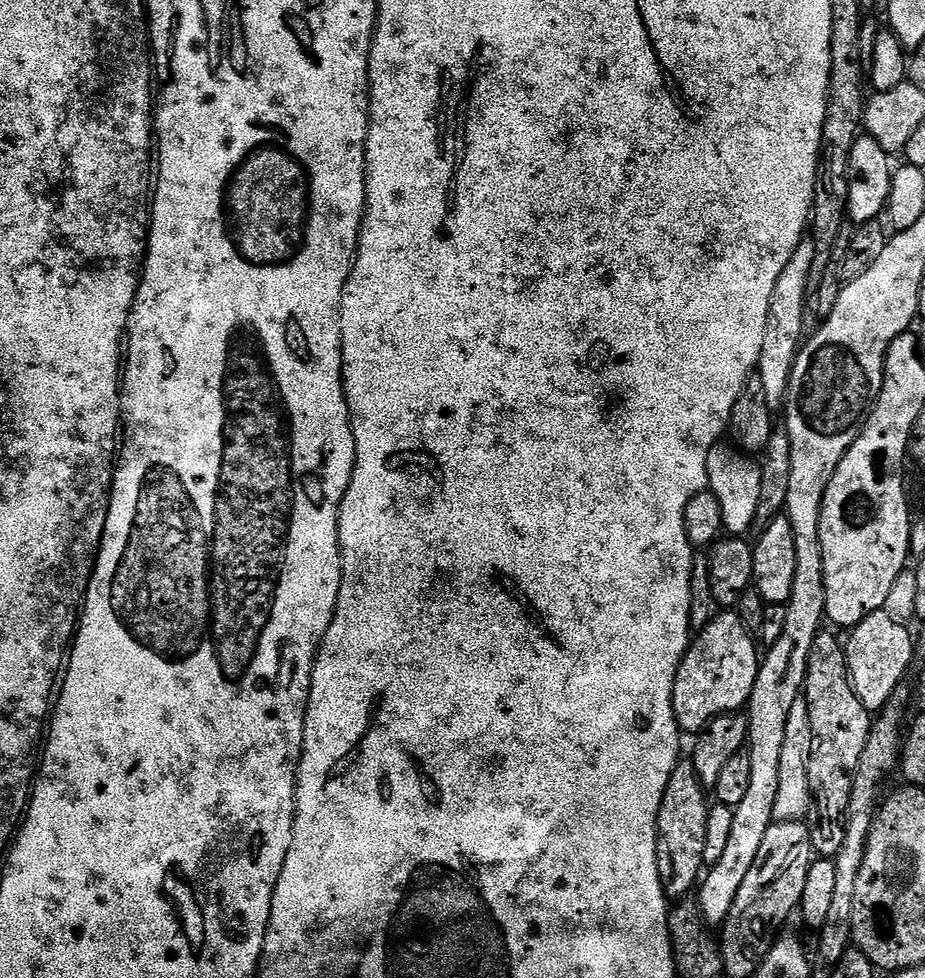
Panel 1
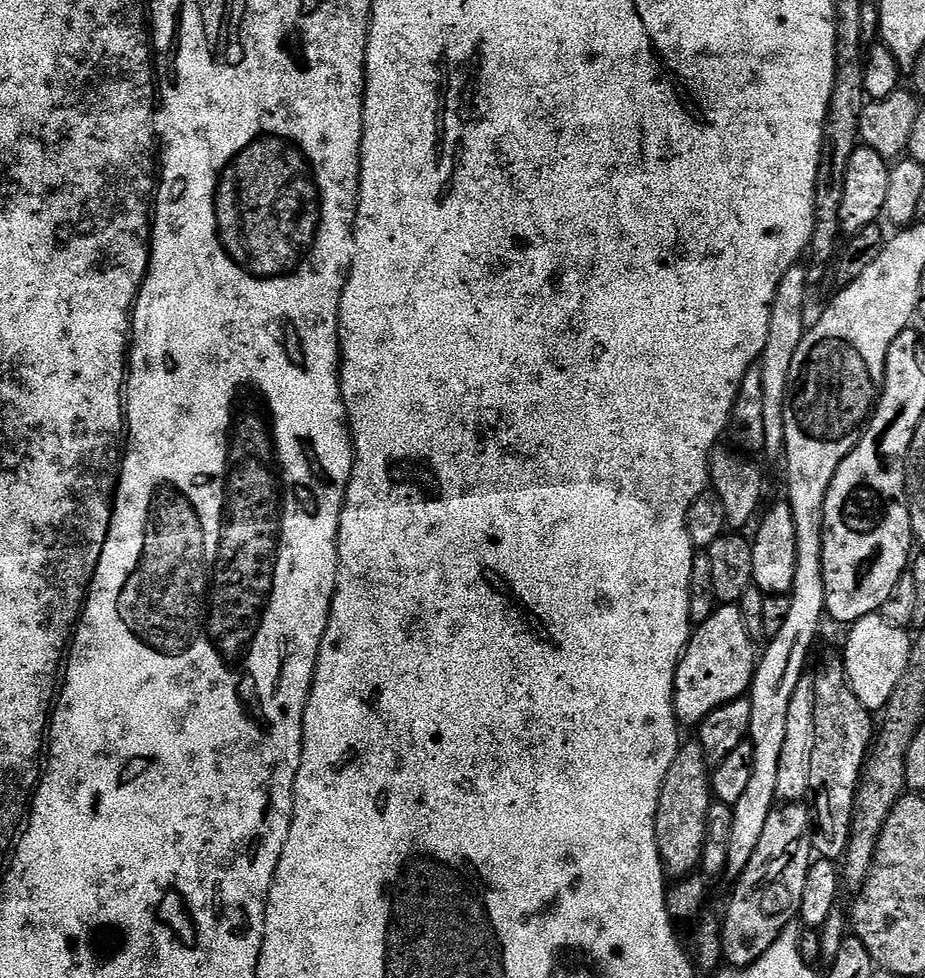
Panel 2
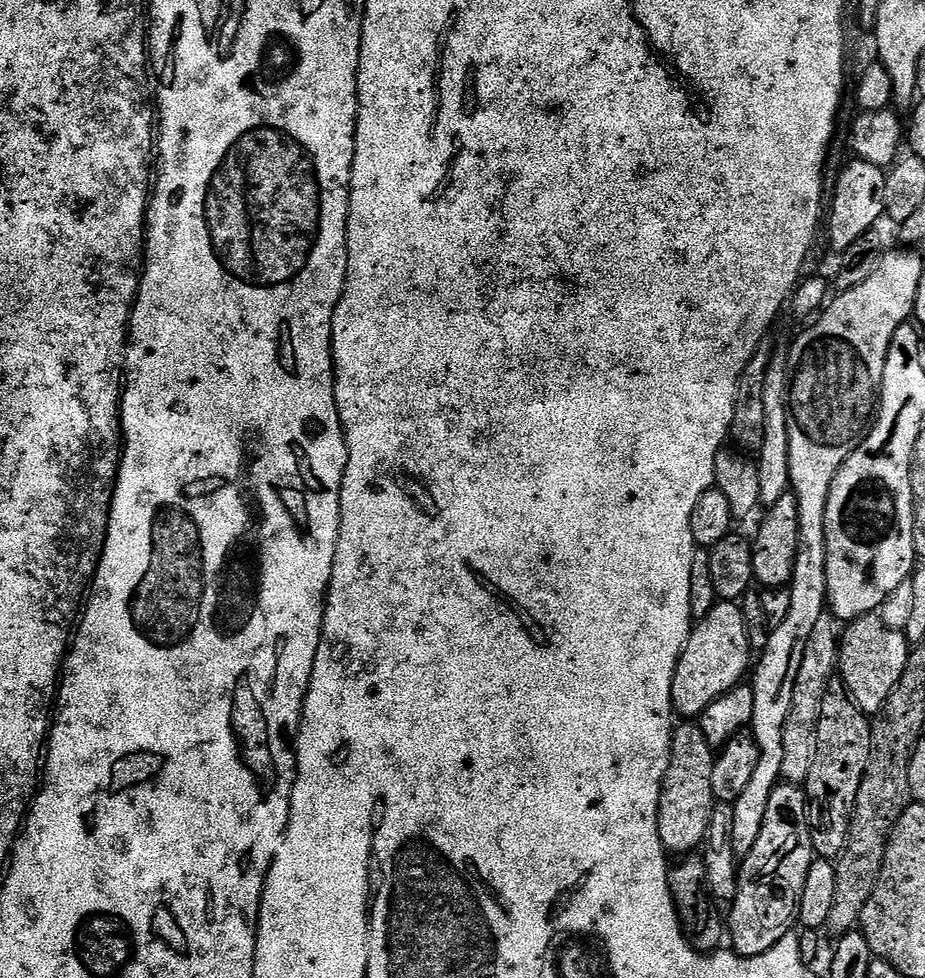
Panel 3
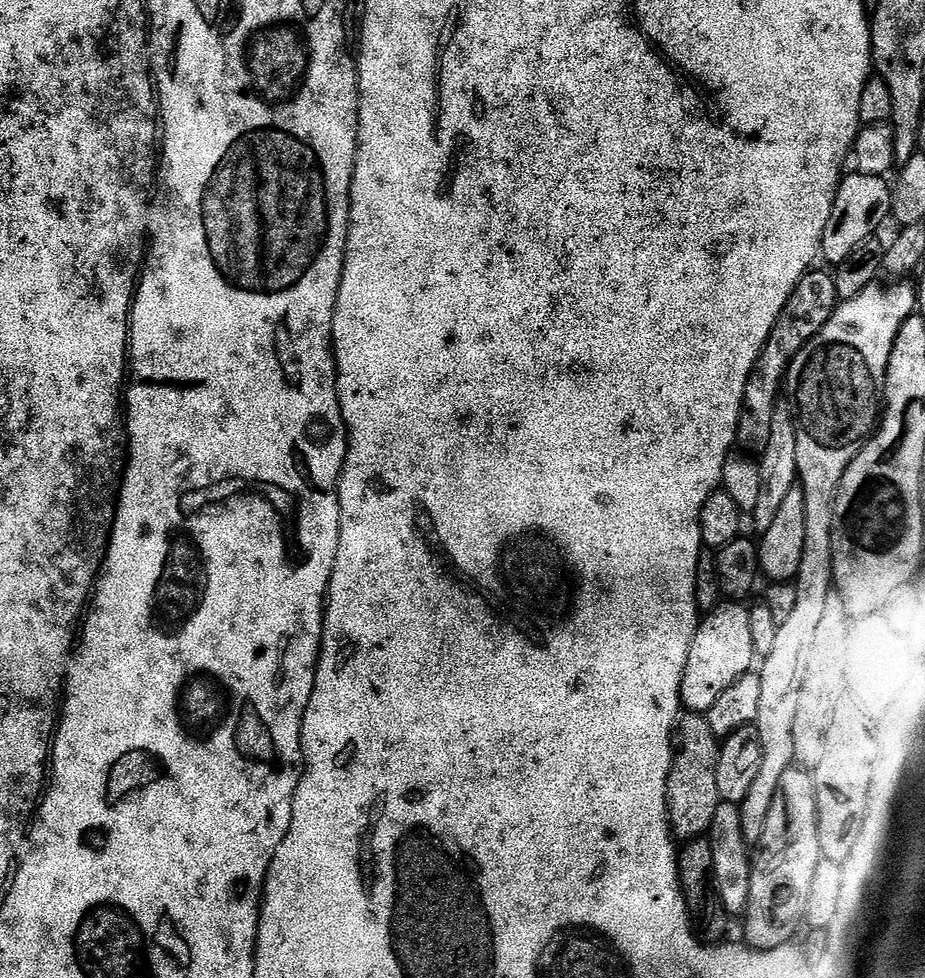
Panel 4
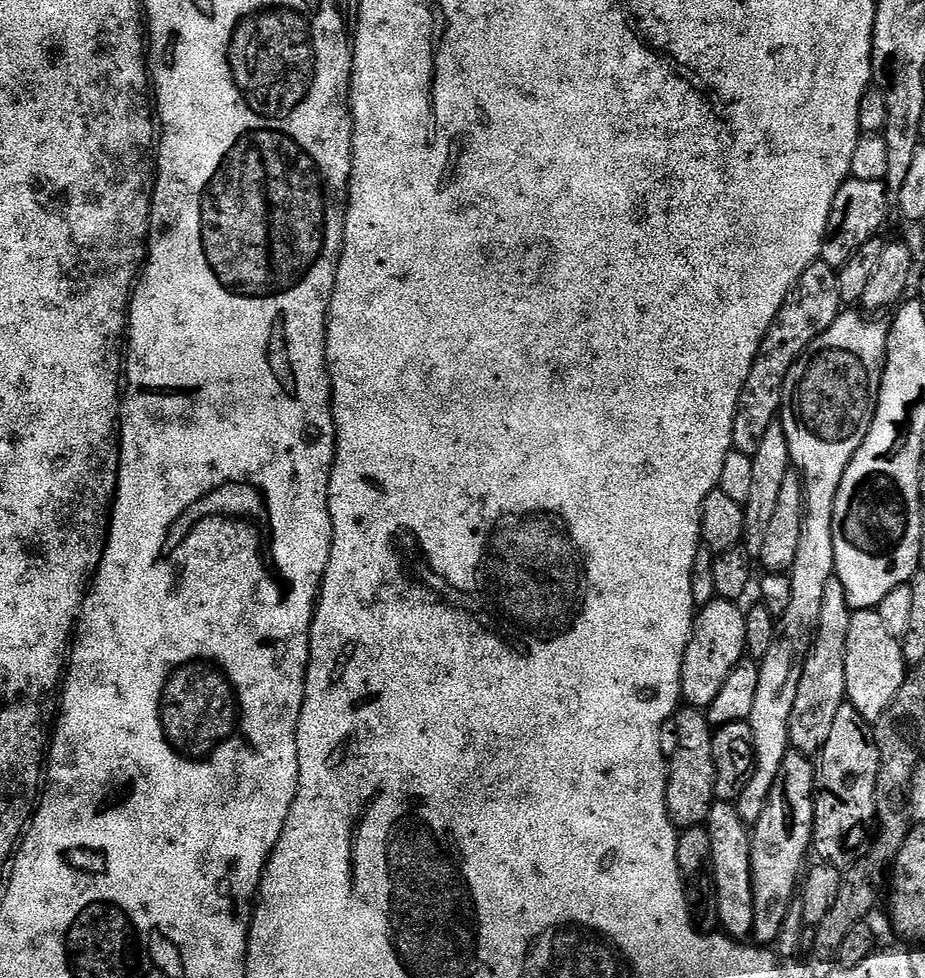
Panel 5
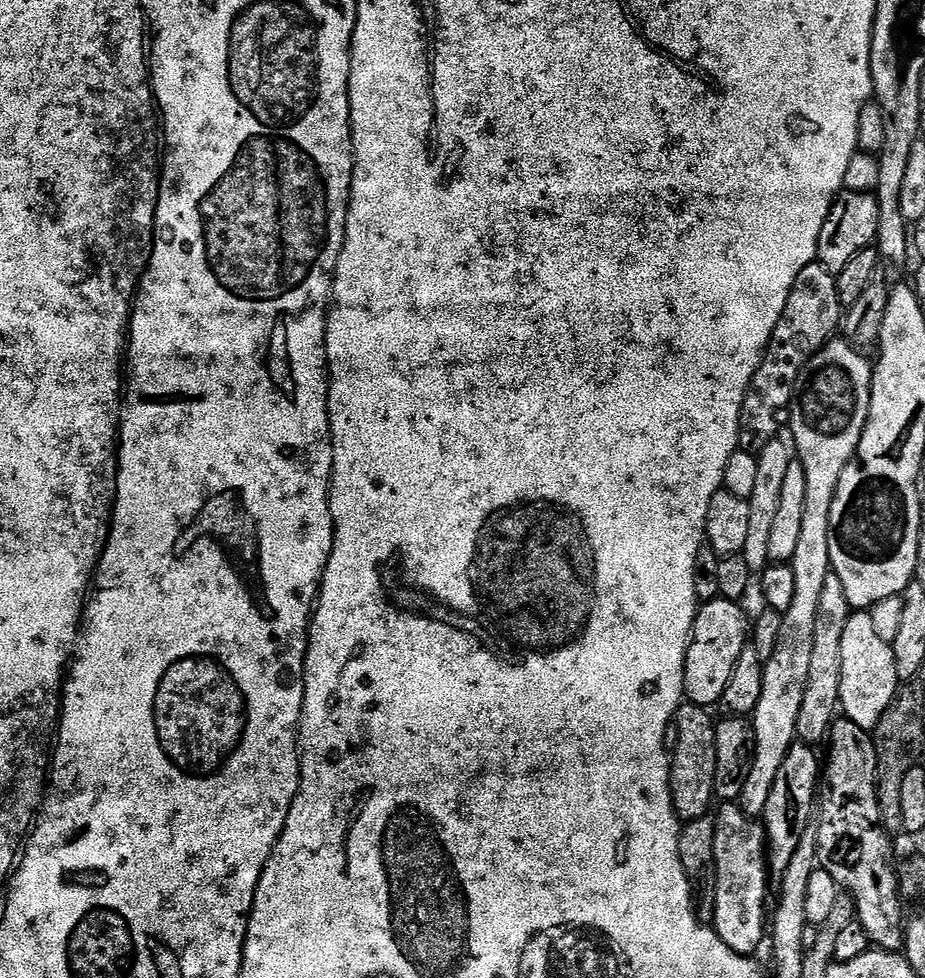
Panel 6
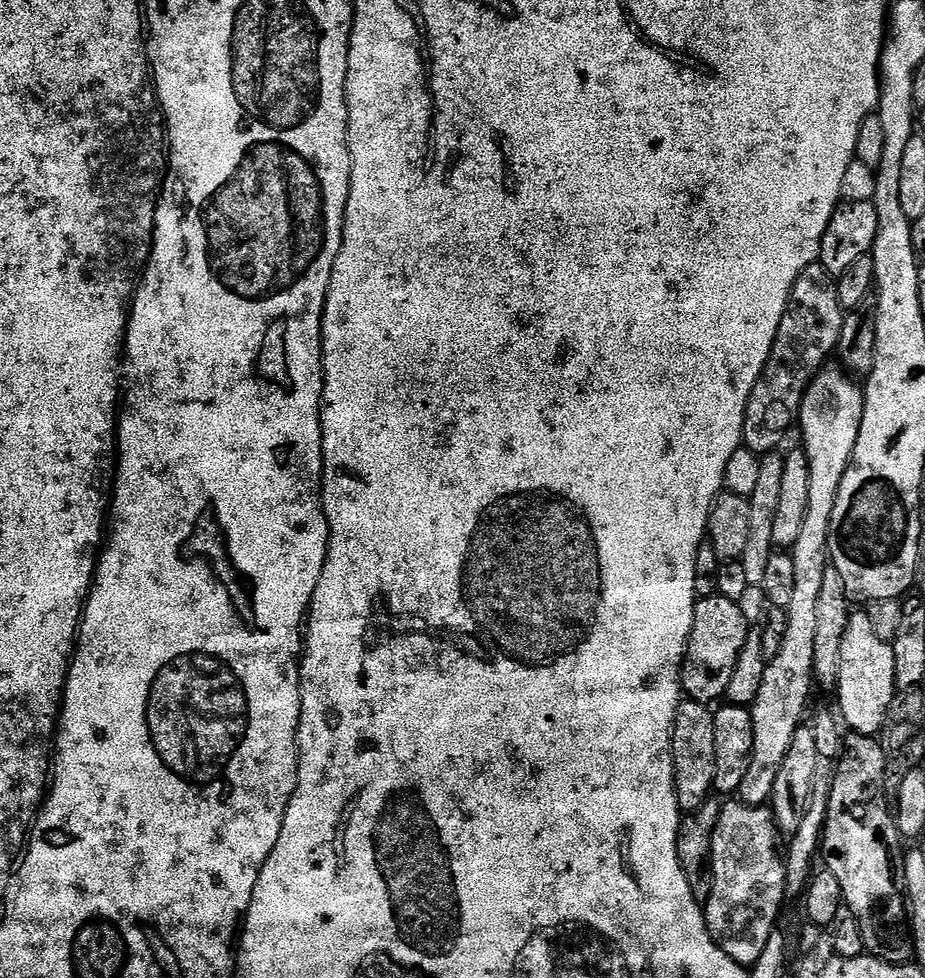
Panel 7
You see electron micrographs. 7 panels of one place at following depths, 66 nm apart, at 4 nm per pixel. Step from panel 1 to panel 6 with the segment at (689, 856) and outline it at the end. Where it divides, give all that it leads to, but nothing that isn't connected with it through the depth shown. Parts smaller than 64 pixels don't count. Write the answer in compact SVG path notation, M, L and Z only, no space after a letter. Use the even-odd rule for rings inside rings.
M691 702L681 703L674 717L674 740L676 749L671 749L670 763L672 766L672 805L681 821L697 820L709 815L714 804L714 766L716 765L716 720L709 709L702 704Z

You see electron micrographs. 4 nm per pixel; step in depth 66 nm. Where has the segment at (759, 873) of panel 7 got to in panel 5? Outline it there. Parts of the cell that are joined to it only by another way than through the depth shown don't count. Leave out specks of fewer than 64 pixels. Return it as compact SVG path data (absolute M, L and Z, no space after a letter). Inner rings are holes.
M716 802L712 805L706 827L710 834L712 855L710 880L714 885L714 903L719 927L732 938L751 937L754 926L754 890L752 889L752 838L749 825L742 822L735 803Z

